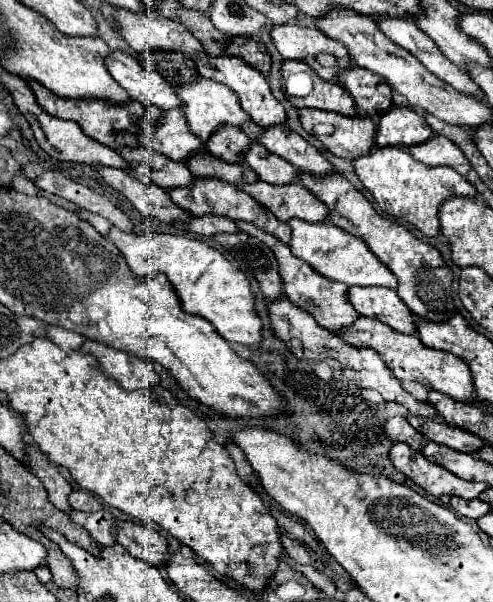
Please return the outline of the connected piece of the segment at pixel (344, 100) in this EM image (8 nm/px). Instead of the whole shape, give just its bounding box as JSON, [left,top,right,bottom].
[289,73,357,117]

